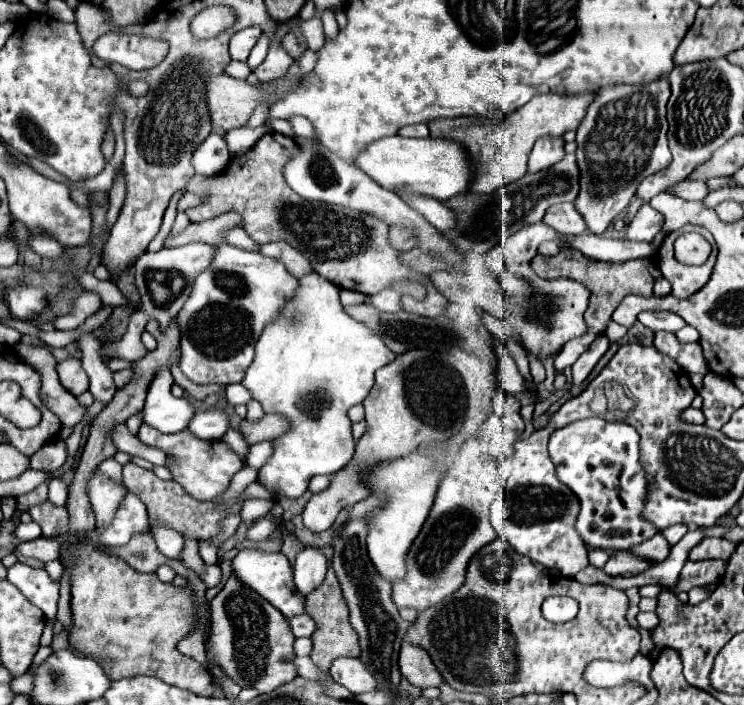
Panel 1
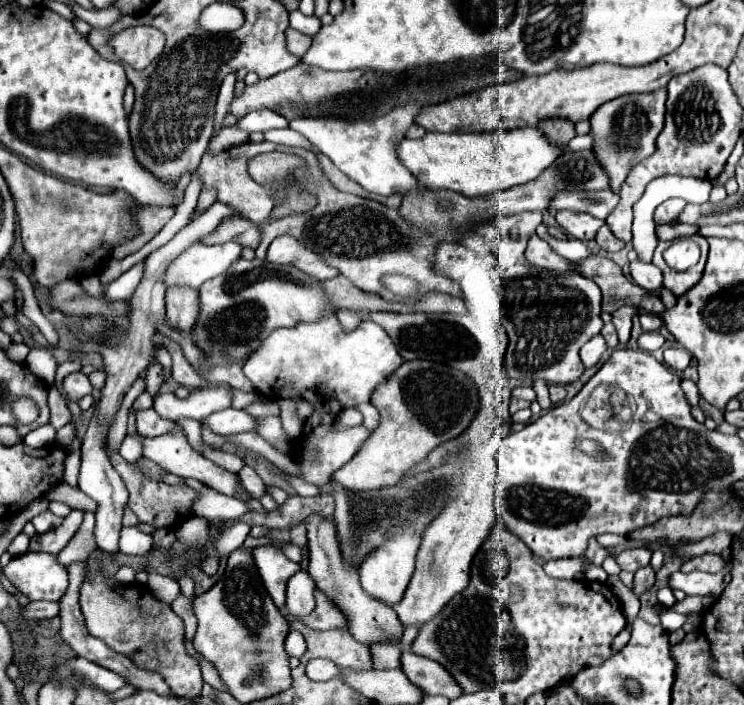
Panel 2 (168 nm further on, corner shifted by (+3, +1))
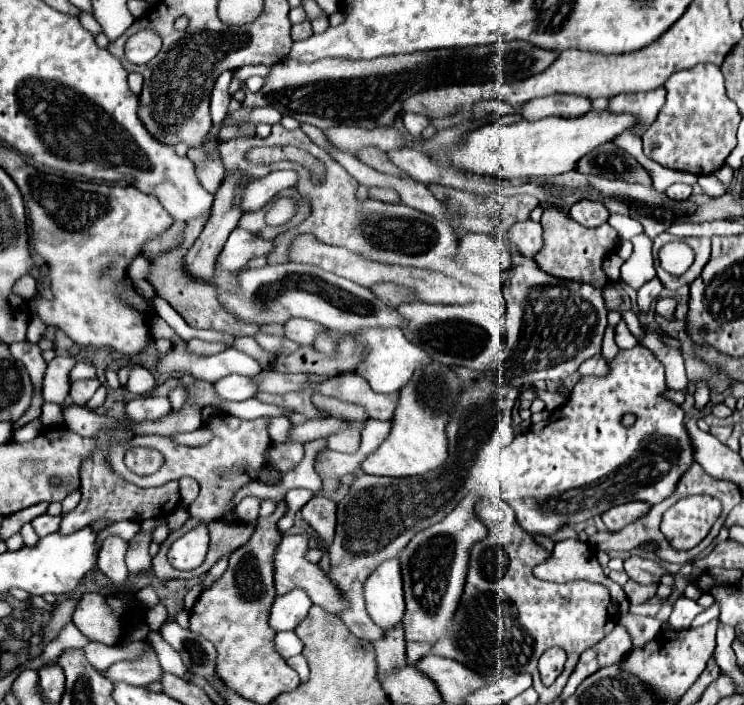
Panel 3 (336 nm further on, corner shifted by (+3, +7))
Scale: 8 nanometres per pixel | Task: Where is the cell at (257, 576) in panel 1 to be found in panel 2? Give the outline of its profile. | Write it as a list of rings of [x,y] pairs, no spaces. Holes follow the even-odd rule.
[[[263,545],[251,549],[251,555],[255,559],[255,567],[263,579],[265,589],[269,591],[273,603],[283,609],[285,605],[285,587],[291,575],[295,575],[301,565],[289,561],[279,547],[275,545]]]

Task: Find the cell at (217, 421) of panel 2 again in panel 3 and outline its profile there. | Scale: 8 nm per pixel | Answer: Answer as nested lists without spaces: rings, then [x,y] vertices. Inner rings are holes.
[[[273,417],[269,421],[269,435],[275,443],[291,441],[291,421],[287,417]]]

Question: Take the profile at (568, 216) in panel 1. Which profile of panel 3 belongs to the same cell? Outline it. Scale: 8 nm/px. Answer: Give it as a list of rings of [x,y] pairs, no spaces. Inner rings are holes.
[[[583,199],[583,201],[575,203],[569,213],[583,227],[599,227],[609,219],[609,209],[605,207],[603,201]]]

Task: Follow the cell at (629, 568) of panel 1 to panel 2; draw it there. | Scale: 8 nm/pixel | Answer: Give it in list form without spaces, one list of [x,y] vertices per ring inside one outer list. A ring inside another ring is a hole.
[[[617,575],[609,577],[609,585],[611,585],[613,594],[619,599],[619,603],[621,603],[623,615],[627,617],[627,621],[633,621],[637,617],[637,613],[639,613],[639,599],[631,588],[626,587],[619,581]]]

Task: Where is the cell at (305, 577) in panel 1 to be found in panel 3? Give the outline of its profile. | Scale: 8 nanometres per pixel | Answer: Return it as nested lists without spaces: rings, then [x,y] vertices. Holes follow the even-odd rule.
[[[293,589],[287,595],[281,595],[275,599],[271,607],[269,625],[279,631],[293,631],[309,613],[309,607],[313,603],[309,601],[307,593],[303,589]]]

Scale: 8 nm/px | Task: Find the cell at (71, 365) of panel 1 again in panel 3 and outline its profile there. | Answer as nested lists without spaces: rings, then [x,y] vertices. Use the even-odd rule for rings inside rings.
[[[85,379],[85,381],[75,381],[73,383],[73,387],[71,387],[71,399],[73,399],[73,403],[75,405],[85,405],[91,397],[93,397],[93,393],[97,391],[97,387],[99,387],[101,383],[97,381],[97,379]]]

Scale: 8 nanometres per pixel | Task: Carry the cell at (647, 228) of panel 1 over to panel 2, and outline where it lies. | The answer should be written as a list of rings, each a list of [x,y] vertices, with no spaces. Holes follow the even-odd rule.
[[[669,199],[665,203],[661,203],[657,209],[655,209],[655,223],[657,225],[665,225],[673,219],[677,219],[677,215],[683,211],[687,203],[683,199]]]

